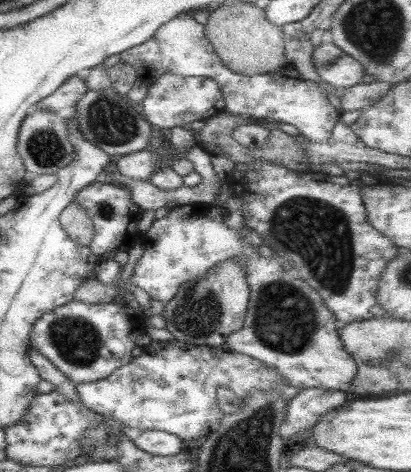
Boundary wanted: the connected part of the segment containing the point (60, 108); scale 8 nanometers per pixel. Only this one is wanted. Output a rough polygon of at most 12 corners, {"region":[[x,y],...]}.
{"region":[[73,75],[35,109],[67,118],[86,91],[83,76]]}

